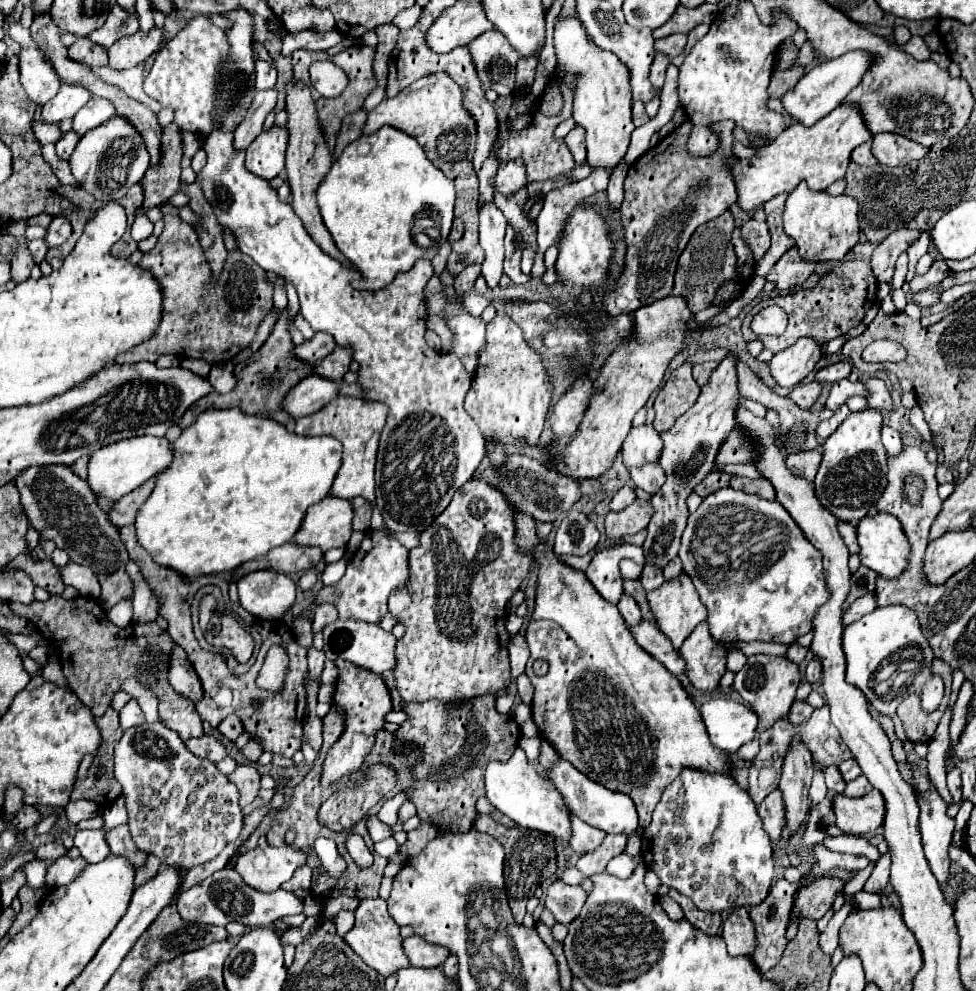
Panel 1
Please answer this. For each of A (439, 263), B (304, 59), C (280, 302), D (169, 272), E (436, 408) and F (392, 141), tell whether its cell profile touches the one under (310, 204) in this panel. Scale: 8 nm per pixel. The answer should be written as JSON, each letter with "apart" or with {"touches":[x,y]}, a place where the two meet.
{"A":"apart","B":{"touches":[301,81]},"C":"apart","D":"apart","E":{"touches":[315,241]},"F":{"touches":[323,220]}}

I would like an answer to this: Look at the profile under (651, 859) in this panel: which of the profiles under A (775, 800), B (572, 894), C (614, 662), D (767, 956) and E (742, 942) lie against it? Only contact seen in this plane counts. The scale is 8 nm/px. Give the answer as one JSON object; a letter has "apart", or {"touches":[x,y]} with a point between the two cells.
{"A":{"touches":[762,825]},"B":"apart","C":{"touches":[675,778]},"D":{"touches":[764,899]},"E":{"touches":[737,906]}}

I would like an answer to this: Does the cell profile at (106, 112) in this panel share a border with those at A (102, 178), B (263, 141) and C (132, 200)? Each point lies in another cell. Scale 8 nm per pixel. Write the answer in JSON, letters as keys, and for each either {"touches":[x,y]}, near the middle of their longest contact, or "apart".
{"A":{"touches":[97,126]},"B":"apart","C":"apart"}

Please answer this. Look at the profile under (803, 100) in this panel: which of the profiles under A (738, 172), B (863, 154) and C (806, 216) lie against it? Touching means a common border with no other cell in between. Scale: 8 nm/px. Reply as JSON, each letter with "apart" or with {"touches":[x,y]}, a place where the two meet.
{"A":{"touches":[817,120]},"B":"apart","C":"apart"}

